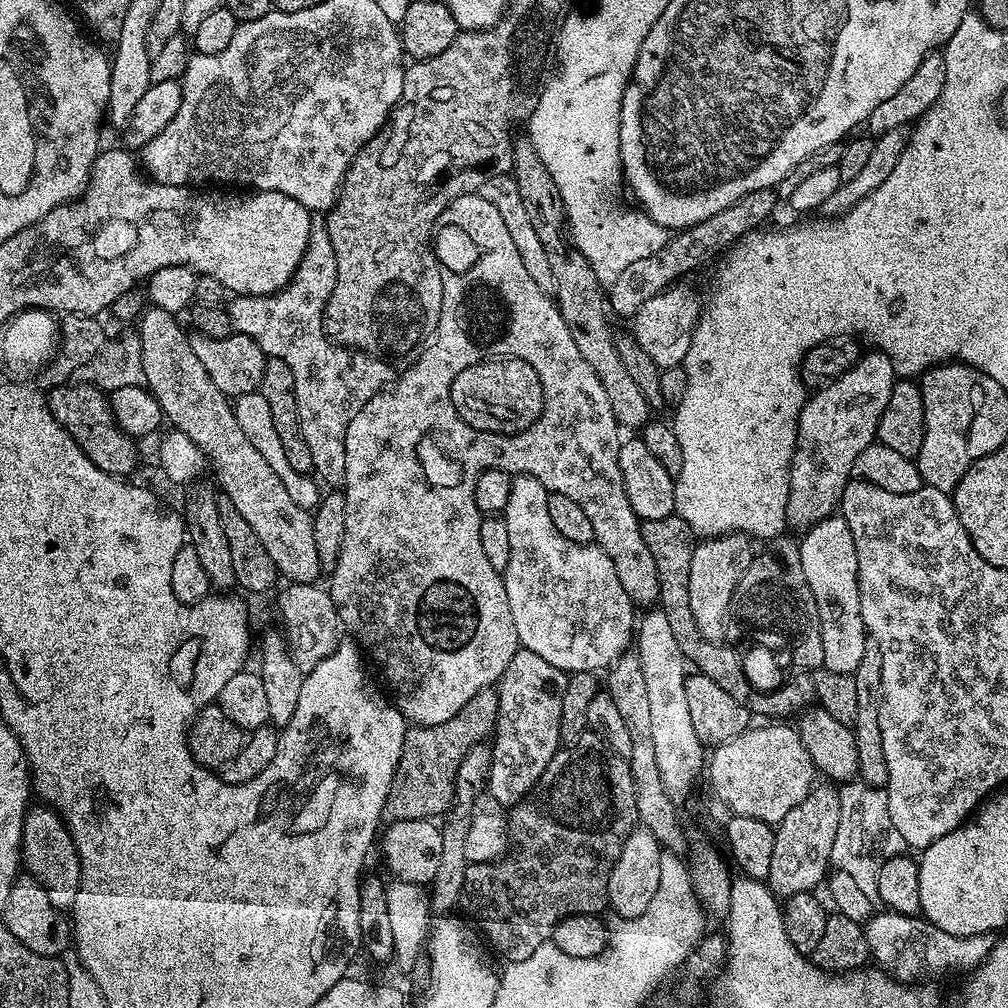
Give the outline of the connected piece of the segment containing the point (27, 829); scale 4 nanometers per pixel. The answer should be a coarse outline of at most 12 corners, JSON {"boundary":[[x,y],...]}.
{"boundary":[[43,802],[24,814],[20,859],[56,908],[80,889],[80,855]]}

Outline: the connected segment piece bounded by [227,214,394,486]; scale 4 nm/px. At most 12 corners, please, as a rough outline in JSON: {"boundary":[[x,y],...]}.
{"boundary":[[313,215],[292,281],[233,295],[233,329],[294,370],[302,438],[324,486],[346,474],[346,426],[394,380],[333,342],[338,274]]}

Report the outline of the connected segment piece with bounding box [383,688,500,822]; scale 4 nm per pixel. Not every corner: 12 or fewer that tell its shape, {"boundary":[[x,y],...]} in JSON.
{"boundary":[[483,688],[405,731],[385,821],[447,813],[462,758],[496,731]]}

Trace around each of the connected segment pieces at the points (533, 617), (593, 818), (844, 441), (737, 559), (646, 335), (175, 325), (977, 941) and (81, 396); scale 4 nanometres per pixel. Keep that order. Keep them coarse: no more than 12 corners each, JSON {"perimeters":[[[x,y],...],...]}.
{"perimeters":[[[512,477],[502,573],[520,647],[611,669],[637,613],[595,543],[549,490]],[[561,747],[469,864],[459,911],[511,962],[608,904],[627,759]],[[868,350],[798,418],[789,529],[839,509],[897,379]],[[743,534],[704,538],[690,558],[690,614],[725,639],[752,561]],[[677,282],[634,317],[638,346],[661,370],[681,367],[702,296]],[[171,312],[138,321],[144,384],[205,452],[277,573],[322,574],[312,512],[238,426]],[[923,915],[863,925],[873,961],[906,986],[971,973],[988,934],[955,936]],[[100,388],[46,396],[54,418],[106,474],[128,478],[136,444]]]}

